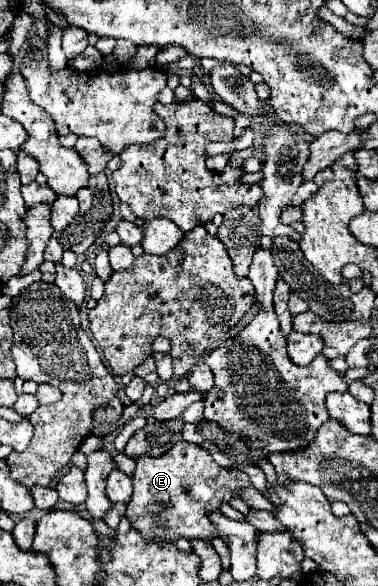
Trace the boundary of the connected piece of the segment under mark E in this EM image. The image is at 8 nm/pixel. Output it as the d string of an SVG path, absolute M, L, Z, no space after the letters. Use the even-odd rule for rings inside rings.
M184 440L164 456L138 456L134 462L134 494L126 506L126 518L130 526L142 534L142 538L158 544L172 544L178 538L210 544L214 538L222 538L208 514L220 510L220 506L230 498L242 498L242 492L250 486L246 472L218 466L208 450Z

